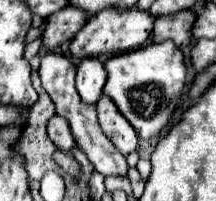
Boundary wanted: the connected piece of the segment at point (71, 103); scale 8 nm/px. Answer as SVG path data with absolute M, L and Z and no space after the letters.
M47 54L47 56L41 58L39 76L41 76L43 88L47 90L47 94L51 96L51 100L57 106L57 114L63 116L69 122L69 128L71 128L71 132L75 136L75 142L77 142L77 148L91 160L93 168L97 172L101 172L101 174L111 174L111 176L127 178L127 170L129 170L127 160L125 160L125 156L119 150L115 150L111 140L101 132L99 122L97 122L95 106L83 104L79 100L79 94L75 90L75 66L65 56L61 56L61 54Z

